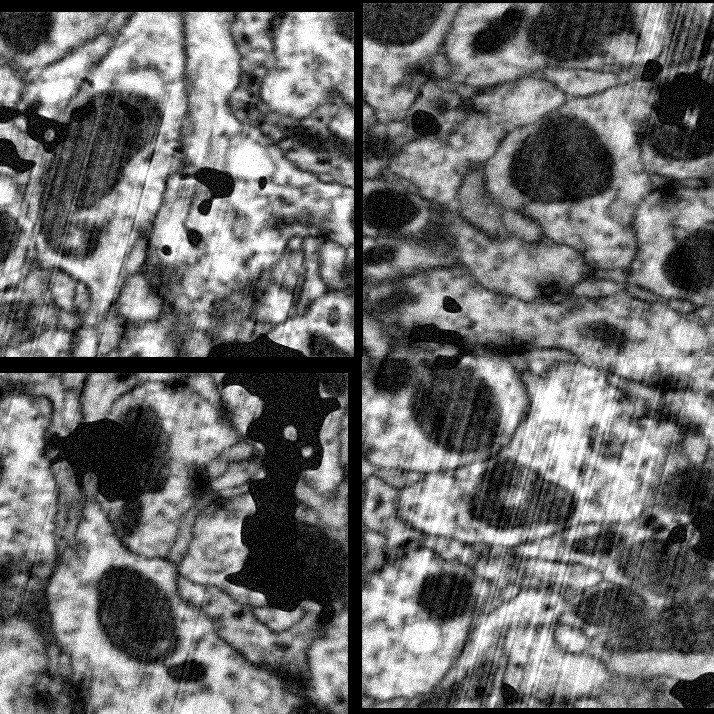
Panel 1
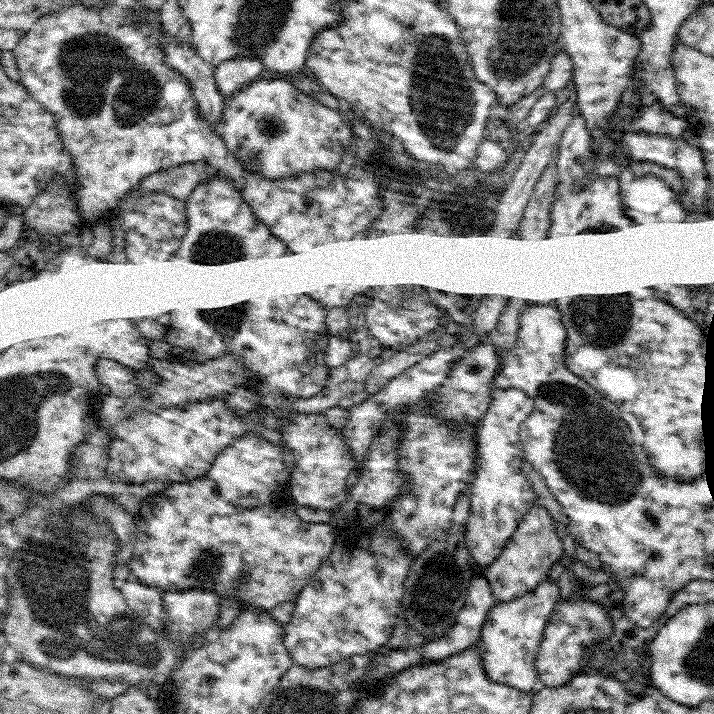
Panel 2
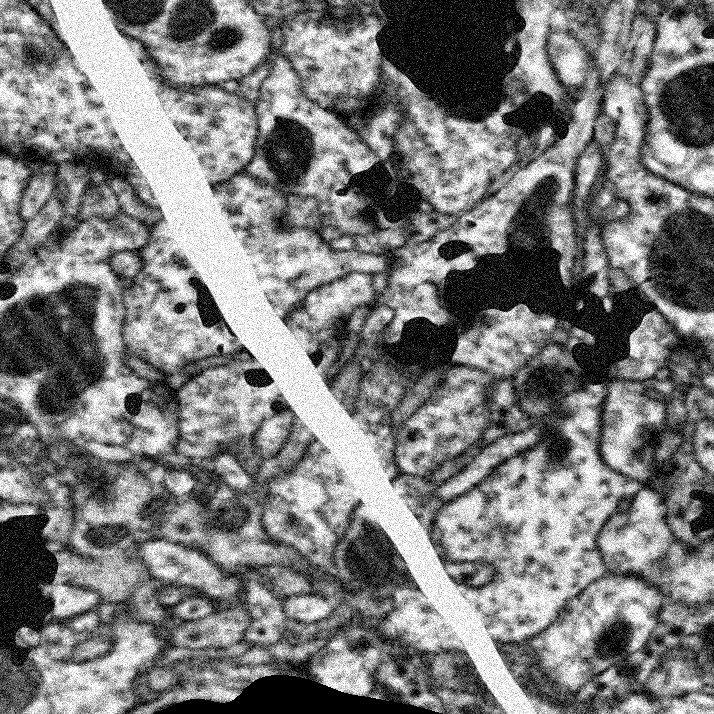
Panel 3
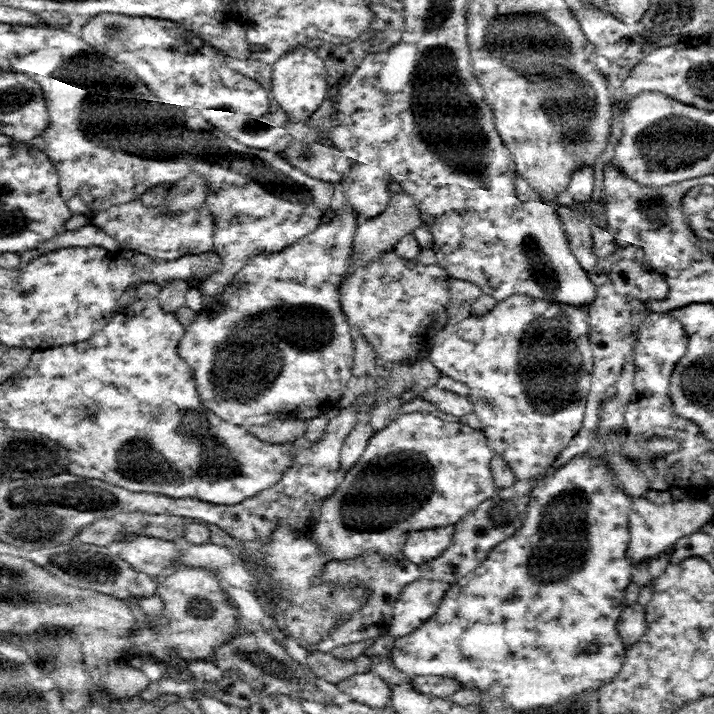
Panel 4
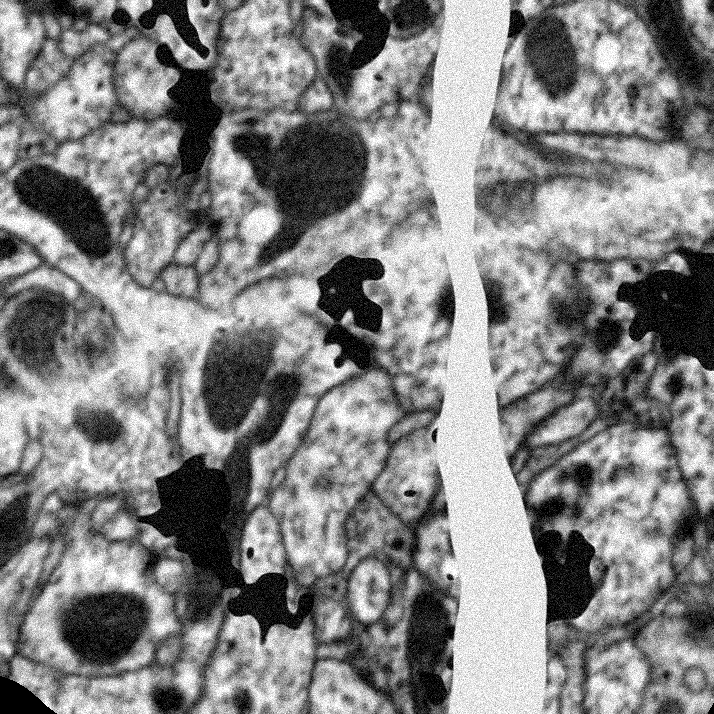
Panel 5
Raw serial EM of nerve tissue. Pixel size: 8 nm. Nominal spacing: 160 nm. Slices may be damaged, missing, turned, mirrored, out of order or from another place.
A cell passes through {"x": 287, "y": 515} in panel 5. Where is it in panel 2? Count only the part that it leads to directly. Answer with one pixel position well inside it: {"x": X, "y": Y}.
{"x": 146, "y": 445}

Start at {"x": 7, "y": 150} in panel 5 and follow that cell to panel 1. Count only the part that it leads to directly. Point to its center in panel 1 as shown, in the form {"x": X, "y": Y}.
{"x": 98, "y": 178}

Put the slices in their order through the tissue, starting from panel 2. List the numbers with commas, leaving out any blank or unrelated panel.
2, 3, 4, 1, 5

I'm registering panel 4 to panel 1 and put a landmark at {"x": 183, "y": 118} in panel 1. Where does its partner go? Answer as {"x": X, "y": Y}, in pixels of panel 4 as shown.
{"x": 459, "y": 39}

